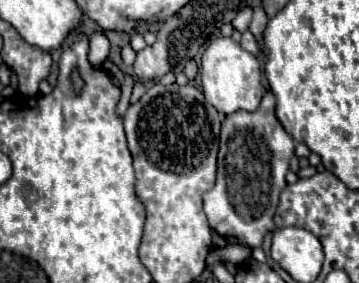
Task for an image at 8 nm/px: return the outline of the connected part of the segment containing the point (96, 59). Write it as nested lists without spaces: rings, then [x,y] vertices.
[[[93,34],[91,42],[89,42],[89,54],[87,54],[91,66],[101,68],[107,54],[109,54],[109,40],[105,38],[105,34]]]

